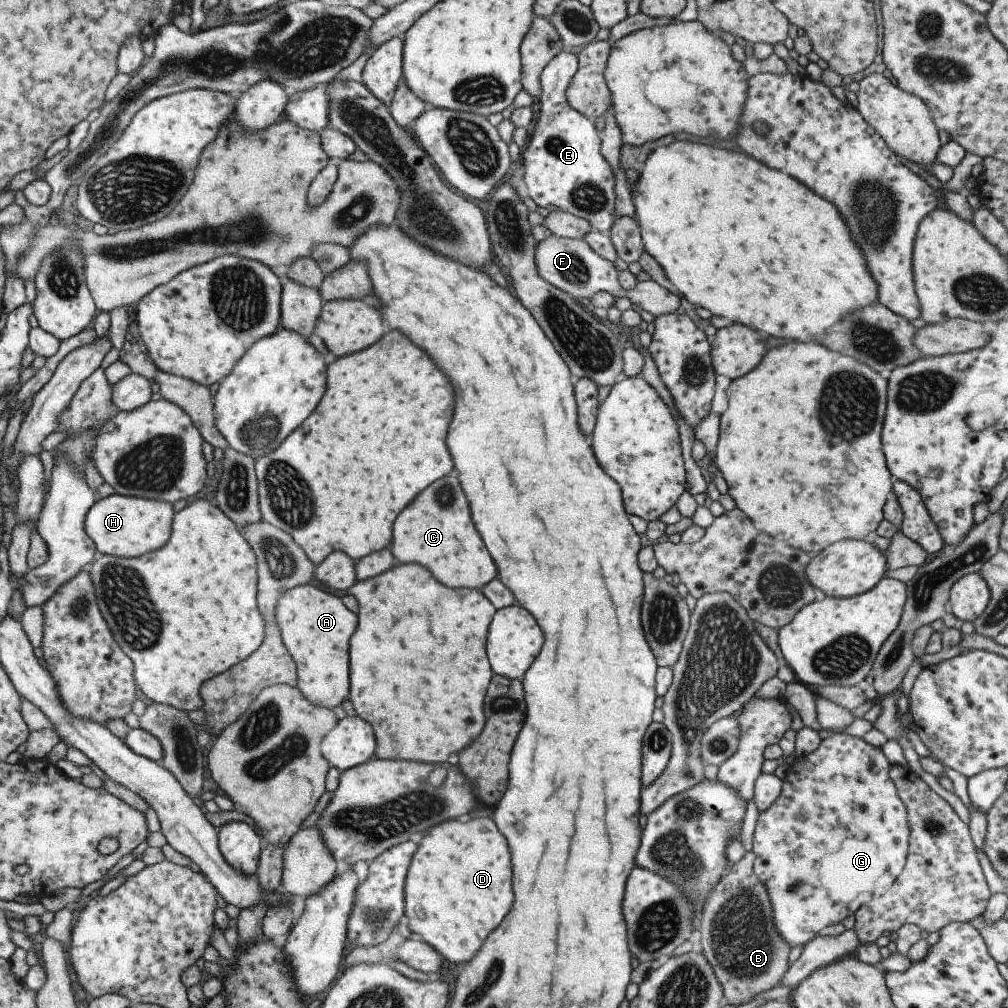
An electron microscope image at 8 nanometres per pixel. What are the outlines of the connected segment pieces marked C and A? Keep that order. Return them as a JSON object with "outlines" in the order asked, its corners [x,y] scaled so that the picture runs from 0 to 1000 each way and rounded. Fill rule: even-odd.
{"outlines":[[[[439,472],[426,480],[418,492],[412,492],[388,522],[389,551],[394,558],[412,558],[428,567],[428,571],[443,583],[477,583],[491,573],[491,560],[479,544],[469,524],[465,500],[451,472]]],[[[305,578],[281,587],[273,599],[278,633],[294,661],[294,682],[311,700],[327,703],[345,692],[345,639],[355,618],[336,593]]]]}

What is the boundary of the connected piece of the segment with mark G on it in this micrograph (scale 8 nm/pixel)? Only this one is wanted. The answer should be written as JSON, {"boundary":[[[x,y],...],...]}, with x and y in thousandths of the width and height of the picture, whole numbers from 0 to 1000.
{"boundary":[[[828,727],[814,733],[813,740],[805,747],[789,752],[785,758],[780,760],[781,765],[776,772],[773,790],[769,792],[769,796],[763,802],[759,802],[757,806],[752,806],[746,831],[745,845],[749,847],[746,864],[751,873],[757,877],[763,889],[767,907],[767,919],[769,919],[771,927],[775,929],[775,933],[779,933],[783,939],[797,938],[813,923],[819,919],[833,916],[834,913],[847,907],[857,897],[862,897],[862,894],[880,885],[894,865],[900,849],[902,817],[900,817],[900,808],[896,796],[892,794],[892,789],[888,780],[886,780],[883,762],[884,759],[878,753],[873,741],[862,739],[853,731]]]}

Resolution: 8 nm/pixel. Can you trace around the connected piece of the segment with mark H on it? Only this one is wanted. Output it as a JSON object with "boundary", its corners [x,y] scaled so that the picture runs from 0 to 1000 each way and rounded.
{"boundary":[[[113,489],[88,503],[83,512],[83,527],[96,548],[129,555],[160,544],[168,534],[172,514],[172,504],[166,498]]]}

